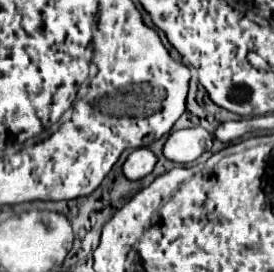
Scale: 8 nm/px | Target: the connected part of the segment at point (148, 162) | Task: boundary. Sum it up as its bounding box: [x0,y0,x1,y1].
[123,148,157,180]

